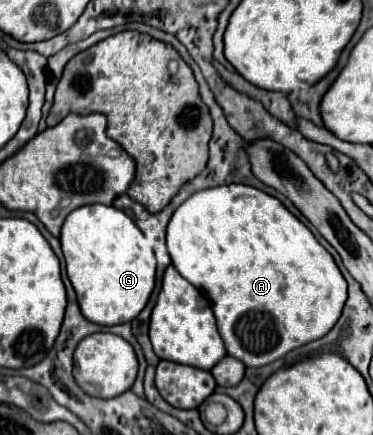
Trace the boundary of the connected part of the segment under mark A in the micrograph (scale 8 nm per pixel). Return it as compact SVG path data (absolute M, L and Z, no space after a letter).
M221 185L197 191L171 217L167 249L175 269L209 299L227 353L247 367L269 365L289 351L321 339L341 317L347 281L331 253L273 195L247 185Z

